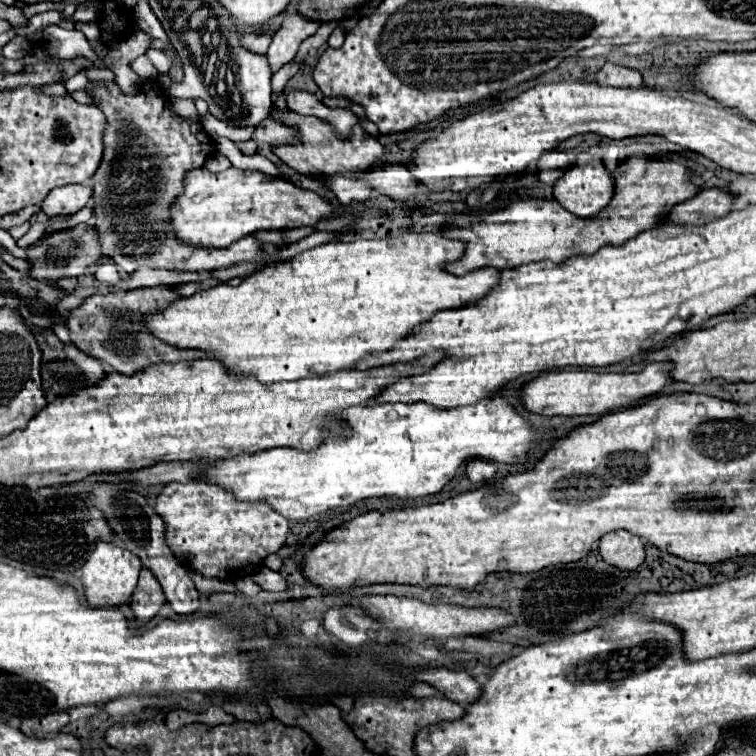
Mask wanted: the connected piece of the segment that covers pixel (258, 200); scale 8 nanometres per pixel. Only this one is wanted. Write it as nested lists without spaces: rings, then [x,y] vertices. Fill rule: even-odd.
[[[234,167],[220,173],[212,173],[199,168],[187,172],[184,180],[184,192],[171,206],[171,216],[173,216],[175,234],[181,242],[193,244],[193,246],[223,248],[245,236],[259,232],[259,230],[287,230],[287,228],[315,226],[321,220],[333,218],[335,208],[319,194],[315,194],[311,190],[303,190],[303,188],[295,186],[293,182],[283,180],[281,177],[267,176],[261,172],[255,172],[255,170],[243,172]]]

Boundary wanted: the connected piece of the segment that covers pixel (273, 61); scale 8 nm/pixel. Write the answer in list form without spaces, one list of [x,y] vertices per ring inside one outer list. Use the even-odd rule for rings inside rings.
[[[301,14],[285,16],[285,20],[283,20],[281,28],[275,32],[269,52],[267,52],[273,72],[277,72],[283,64],[291,62],[295,58],[301,42],[305,38],[309,38],[311,34],[315,34],[317,28],[319,28],[319,24],[315,24],[313,20],[309,20]]]

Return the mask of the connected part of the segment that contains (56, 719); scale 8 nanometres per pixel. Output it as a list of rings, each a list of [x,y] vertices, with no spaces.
[[[55,712],[47,714],[41,718],[29,718],[21,724],[21,730],[27,736],[51,736],[61,732],[69,724],[69,714],[67,712]]]

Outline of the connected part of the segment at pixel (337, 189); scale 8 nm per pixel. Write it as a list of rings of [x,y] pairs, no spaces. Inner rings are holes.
[[[333,178],[331,186],[323,184],[323,188],[331,190],[341,204],[349,204],[353,200],[369,200],[373,196],[373,188],[365,184],[365,180],[349,180],[349,178]]]

